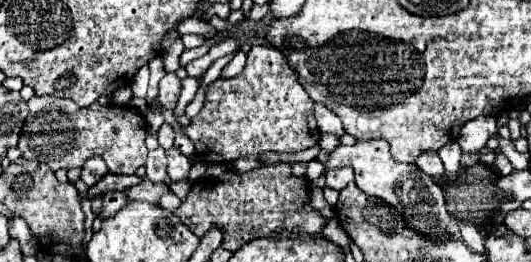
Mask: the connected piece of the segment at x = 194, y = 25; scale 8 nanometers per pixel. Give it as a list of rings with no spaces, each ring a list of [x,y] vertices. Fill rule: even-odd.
[[[191,19],[189,21],[183,21],[183,23],[177,23],[177,33],[179,35],[187,35],[187,33],[197,33],[197,35],[203,35],[203,37],[213,37],[215,35],[215,29],[201,21],[201,19]]]

